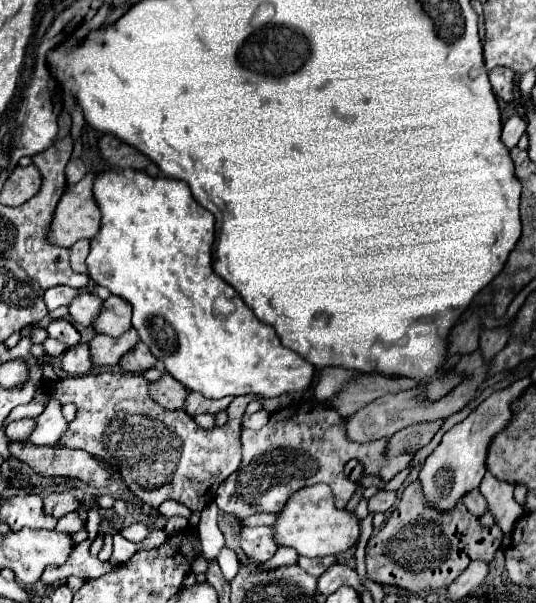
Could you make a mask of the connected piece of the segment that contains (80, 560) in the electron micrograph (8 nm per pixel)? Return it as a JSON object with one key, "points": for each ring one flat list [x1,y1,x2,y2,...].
{"points":[[83,541,79,543,73,551,71,551,71,557,59,565,59,567,47,567,43,571,43,581,45,583,53,583,53,581,59,581,59,579,67,579,71,575,79,575,79,577,89,577,89,579,97,579,101,577,103,573,109,573,109,571,115,571,117,567,113,563,103,563,99,561,97,557,93,557,89,553,89,547,91,543,89,541]]}

